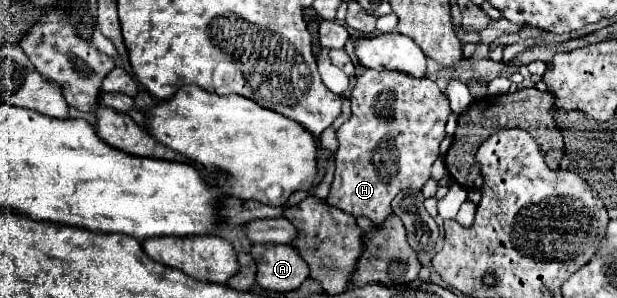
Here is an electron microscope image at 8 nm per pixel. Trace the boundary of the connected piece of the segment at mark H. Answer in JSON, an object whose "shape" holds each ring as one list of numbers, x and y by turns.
{"shape":[[373,72,359,76,351,92,351,118,337,130,339,148,335,150,335,178,327,202,335,208,359,218,365,216,373,224,381,224,391,214,391,200,403,188,421,188,431,178,431,166,439,156,439,144,445,138,445,124,451,114,447,96,429,78,413,78,405,72]]}

